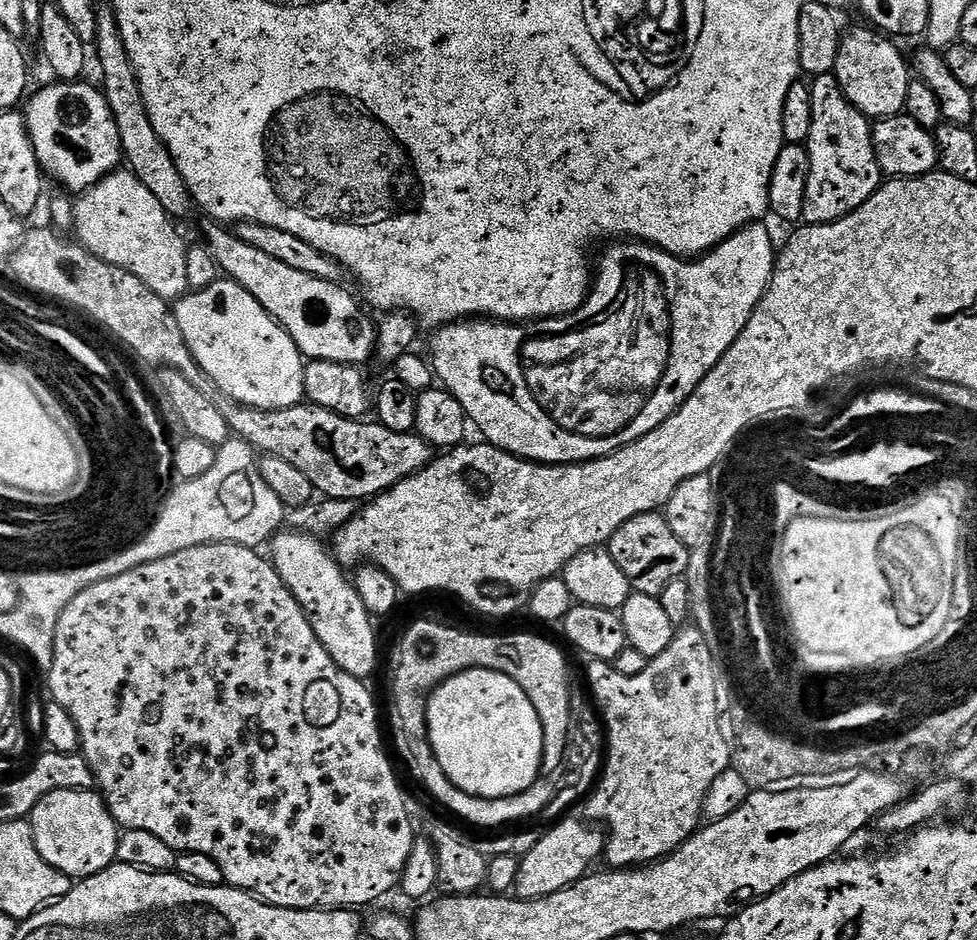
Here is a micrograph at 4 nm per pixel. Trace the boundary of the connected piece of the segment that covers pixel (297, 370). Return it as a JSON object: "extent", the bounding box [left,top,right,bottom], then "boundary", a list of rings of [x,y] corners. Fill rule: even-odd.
{"extent":[174,278,305,408],"boundary":[[[221,278],[215,280],[210,286],[206,286],[206,290],[189,291],[187,294],[181,296],[179,300],[175,301],[174,311],[178,326],[182,330],[182,338],[186,338],[186,346],[190,350],[190,354],[196,359],[196,364],[220,387],[220,391],[226,393],[231,400],[236,401],[238,404],[244,404],[247,408],[289,408],[301,403],[305,399],[305,357],[301,356],[299,350],[297,350],[296,343],[290,338],[288,331],[260,305],[258,298],[254,298],[254,294],[250,294],[245,288],[238,286],[232,280]]]}

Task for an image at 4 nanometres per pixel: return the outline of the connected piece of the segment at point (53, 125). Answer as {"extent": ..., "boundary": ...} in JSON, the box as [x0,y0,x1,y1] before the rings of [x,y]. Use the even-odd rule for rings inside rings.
{"extent":[26,82,124,194],"boundary":[[[51,82],[41,92],[33,91],[27,101],[26,119],[30,142],[34,142],[34,150],[38,154],[40,167],[44,169],[45,177],[57,180],[59,186],[68,194],[83,194],[92,188],[102,178],[117,171],[121,167],[124,151],[122,138],[118,136],[118,122],[106,102],[103,91],[95,83],[85,82]]]}

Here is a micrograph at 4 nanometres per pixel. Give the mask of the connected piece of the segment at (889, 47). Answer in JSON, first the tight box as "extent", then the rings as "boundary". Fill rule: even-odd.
{"extent":[835,27,910,118],"boundary":[[[871,27],[856,28],[840,41],[835,78],[844,91],[844,97],[869,118],[899,116],[904,112],[906,90],[910,79],[910,64],[895,48],[887,35]],[[909,72],[909,73],[908,73]]]}

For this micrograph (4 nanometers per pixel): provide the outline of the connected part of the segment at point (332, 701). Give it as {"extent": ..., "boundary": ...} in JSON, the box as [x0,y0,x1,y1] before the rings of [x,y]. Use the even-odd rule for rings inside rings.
{"extent":[48,544,417,910],"boundary":[[[206,544],[192,546],[186,550],[180,550],[169,557],[159,558],[157,561],[146,562],[145,565],[134,567],[124,574],[111,576],[97,584],[86,586],[78,598],[74,598],[62,610],[56,627],[56,637],[52,643],[52,659],[48,672],[48,688],[52,691],[51,699],[61,704],[74,718],[74,726],[78,726],[80,735],[80,752],[86,758],[90,770],[96,776],[96,788],[99,795],[103,796],[104,803],[108,805],[108,812],[115,818],[121,829],[146,830],[146,834],[155,834],[170,846],[172,851],[197,852],[206,854],[206,858],[214,858],[218,866],[222,866],[224,884],[241,888],[243,892],[250,892],[253,896],[261,899],[266,904],[273,904],[279,908],[318,908],[321,910],[360,910],[363,904],[372,904],[375,900],[383,898],[387,892],[396,892],[400,887],[400,879],[406,870],[406,858],[410,858],[412,843],[417,839],[417,833],[412,833],[412,816],[408,813],[408,804],[404,801],[404,792],[396,781],[396,772],[384,753],[384,744],[380,741],[380,716],[376,713],[376,700],[367,687],[365,681],[356,676],[346,674],[346,670],[339,668],[330,658],[326,646],[318,640],[318,634],[314,634],[314,626],[310,626],[310,618],[305,614],[304,607],[294,598],[294,594],[282,582],[276,567],[272,565],[271,559],[260,557],[261,553],[255,548],[247,548],[244,545],[236,544]]]}

